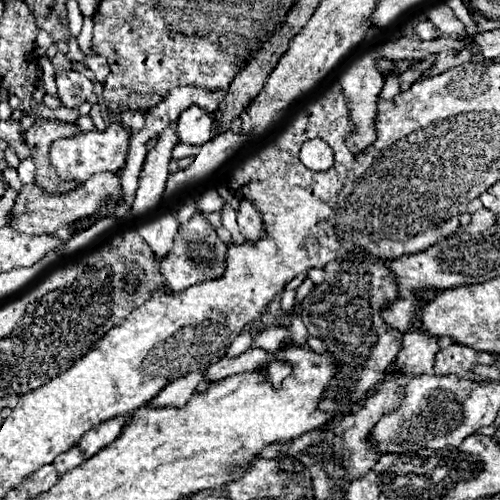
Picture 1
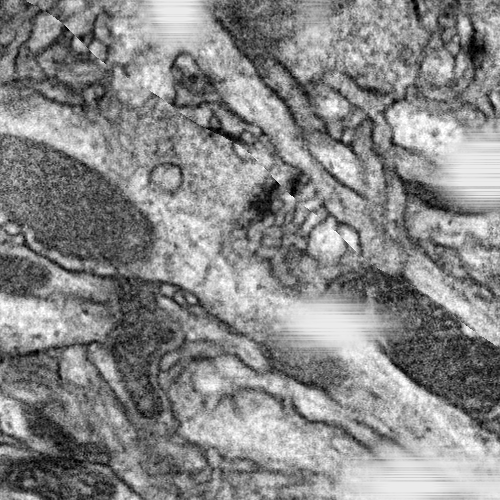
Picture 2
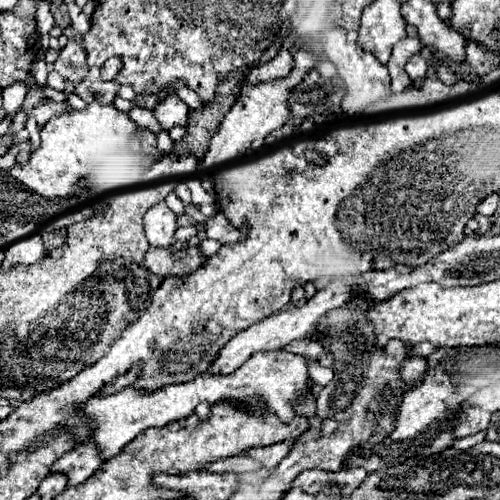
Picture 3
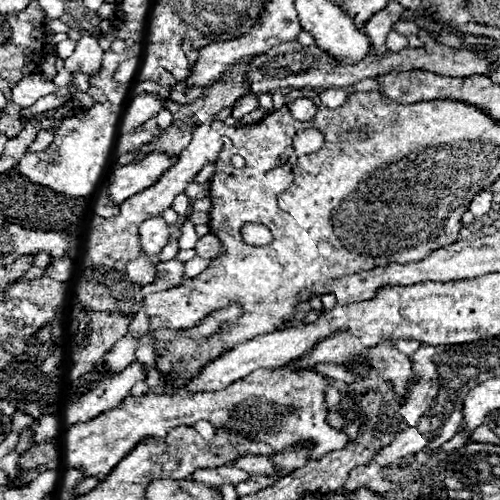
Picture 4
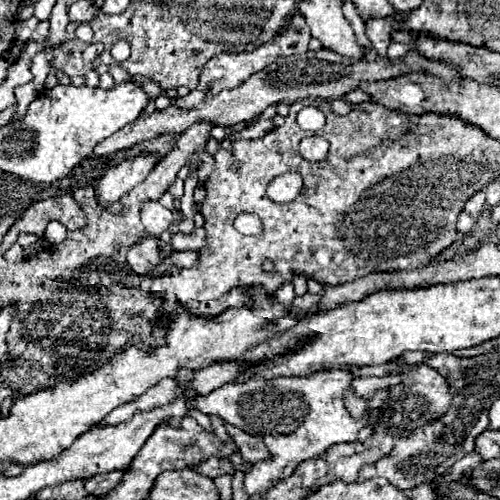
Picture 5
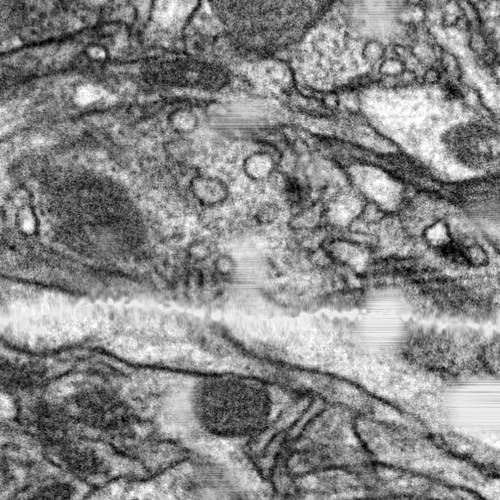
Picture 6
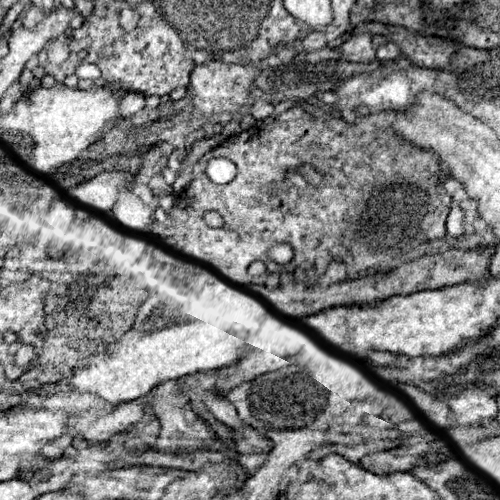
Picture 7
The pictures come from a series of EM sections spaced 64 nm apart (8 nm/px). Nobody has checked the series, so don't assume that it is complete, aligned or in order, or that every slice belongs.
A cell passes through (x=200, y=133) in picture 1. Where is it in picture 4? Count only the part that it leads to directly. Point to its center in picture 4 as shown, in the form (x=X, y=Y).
(x=90, y=153)

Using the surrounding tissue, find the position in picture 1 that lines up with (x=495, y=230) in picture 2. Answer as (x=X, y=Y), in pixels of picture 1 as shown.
(x=19, y=251)

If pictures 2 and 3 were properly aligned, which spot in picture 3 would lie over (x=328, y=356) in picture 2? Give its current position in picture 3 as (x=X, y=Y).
(x=162, y=355)

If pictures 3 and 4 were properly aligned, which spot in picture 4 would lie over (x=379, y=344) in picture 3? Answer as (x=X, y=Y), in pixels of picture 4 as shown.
(x=372, y=343)

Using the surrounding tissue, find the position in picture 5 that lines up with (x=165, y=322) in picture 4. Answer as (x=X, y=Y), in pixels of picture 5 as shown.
(x=192, y=319)

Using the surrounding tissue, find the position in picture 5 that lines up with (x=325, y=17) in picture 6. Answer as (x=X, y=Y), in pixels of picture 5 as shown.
(x=167, y=15)

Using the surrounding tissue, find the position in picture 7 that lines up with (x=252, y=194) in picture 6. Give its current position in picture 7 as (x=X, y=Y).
(x=227, y=199)

